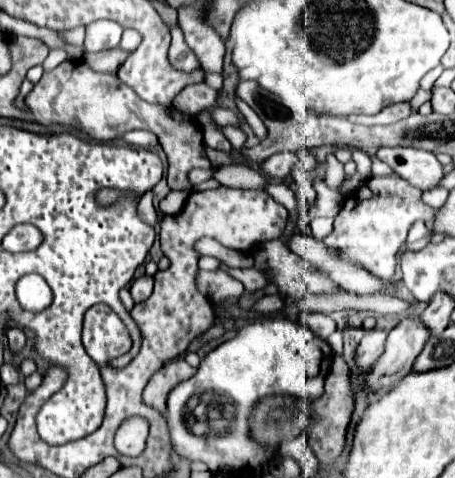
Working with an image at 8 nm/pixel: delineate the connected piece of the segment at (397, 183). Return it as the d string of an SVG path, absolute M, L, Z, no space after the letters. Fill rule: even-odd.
M373 175L345 199L343 209L335 217L333 231L323 239L323 243L329 249L335 249L343 261L355 261L375 277L391 279L395 255L403 247L409 227L419 219L431 221L435 215L435 209L425 205L421 195L421 189L409 185L399 175Z

